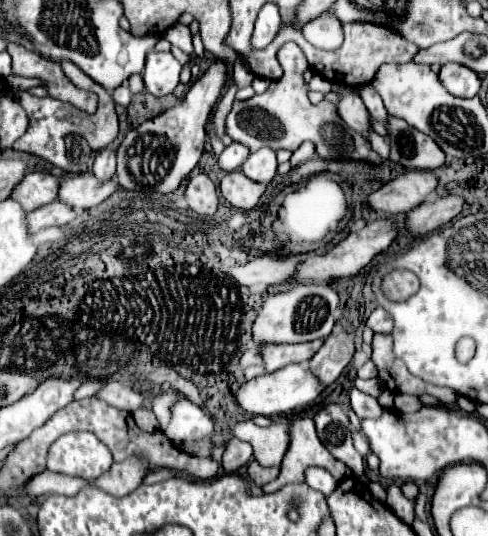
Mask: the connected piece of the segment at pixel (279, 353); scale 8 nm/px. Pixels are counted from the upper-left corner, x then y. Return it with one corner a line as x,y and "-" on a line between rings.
309,341
299,345
265,345
263,357
265,357
265,369
269,373
277,371
279,367
285,367
287,363
305,363
319,351
323,341

